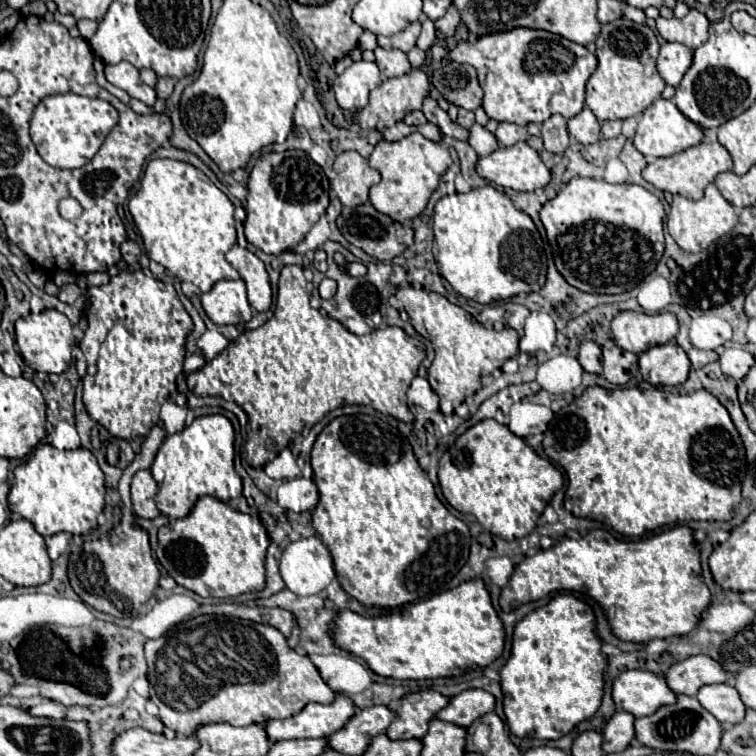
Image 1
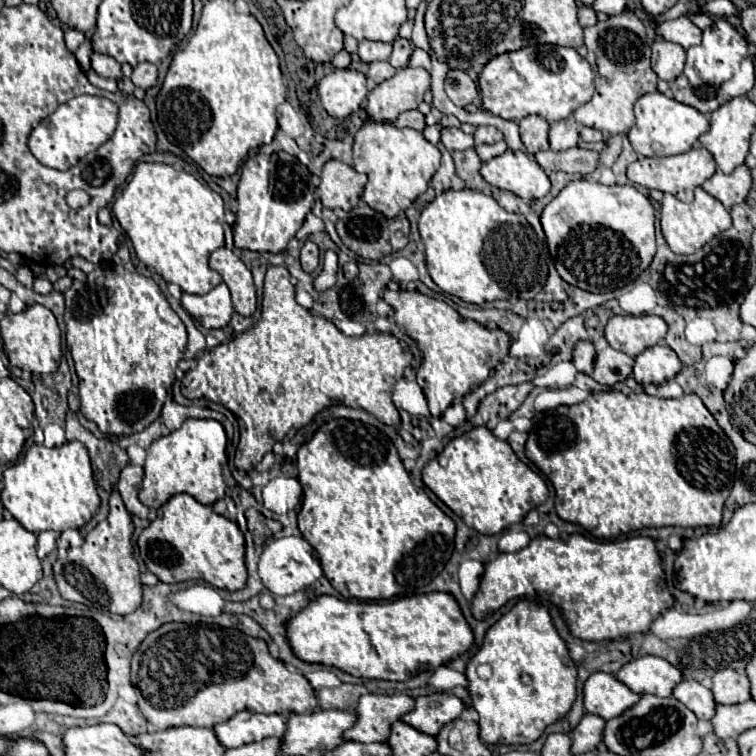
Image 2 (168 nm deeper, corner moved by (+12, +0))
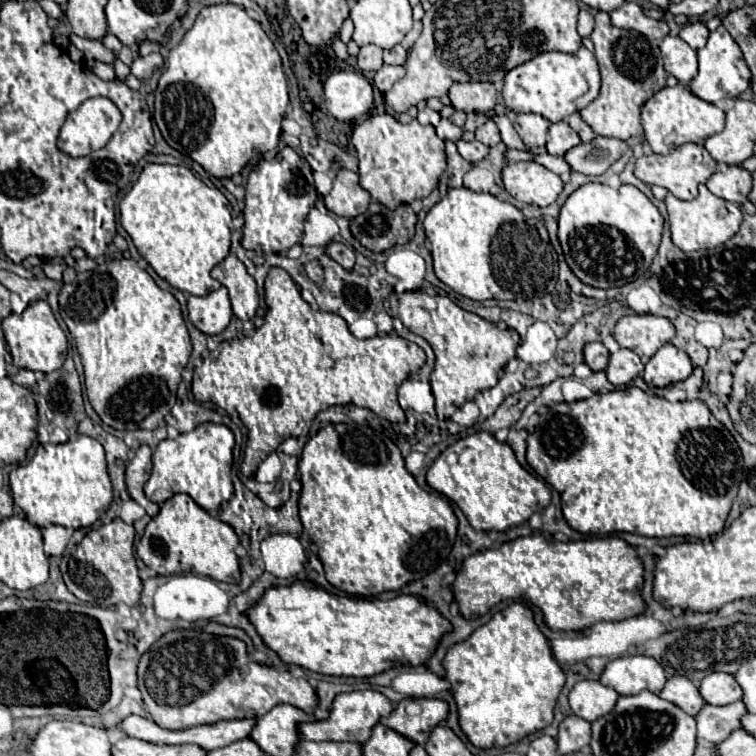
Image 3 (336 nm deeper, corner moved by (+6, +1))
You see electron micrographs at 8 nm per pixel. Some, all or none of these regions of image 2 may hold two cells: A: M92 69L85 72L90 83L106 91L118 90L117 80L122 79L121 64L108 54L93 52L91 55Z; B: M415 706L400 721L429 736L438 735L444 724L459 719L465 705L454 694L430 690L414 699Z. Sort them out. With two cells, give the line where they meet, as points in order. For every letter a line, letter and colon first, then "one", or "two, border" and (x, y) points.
A: two, border (92, 69), (99, 75), (112, 77), (116, 81)
B: one

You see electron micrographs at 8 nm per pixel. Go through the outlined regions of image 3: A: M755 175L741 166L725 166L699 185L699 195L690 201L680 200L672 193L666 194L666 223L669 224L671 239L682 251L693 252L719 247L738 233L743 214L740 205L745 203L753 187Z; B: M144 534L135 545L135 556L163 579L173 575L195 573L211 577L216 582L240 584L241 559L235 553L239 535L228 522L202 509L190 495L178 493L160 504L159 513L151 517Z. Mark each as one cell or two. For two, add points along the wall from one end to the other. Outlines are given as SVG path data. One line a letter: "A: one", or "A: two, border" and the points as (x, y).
A: two, border (705, 184), (712, 193), (739, 205)
B: one

